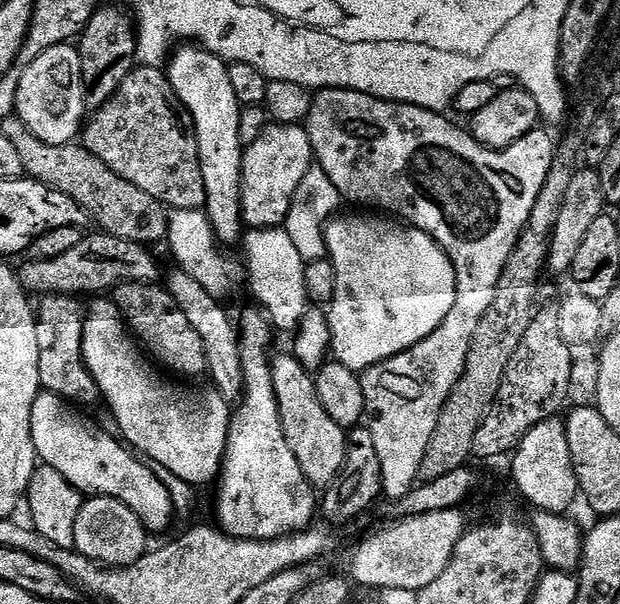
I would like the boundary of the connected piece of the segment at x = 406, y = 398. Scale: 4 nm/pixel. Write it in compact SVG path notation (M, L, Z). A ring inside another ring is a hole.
M324 88L314 93L311 109L305 121L317 167L329 176L342 199L347 204L364 204L367 207L364 209L378 210L380 213L390 214L392 217L406 222L410 227L420 228L443 247L445 254L453 262L453 270L455 271L455 301L453 302L453 310L449 310L445 322L441 322L441 326L437 326L437 330L433 330L433 334L429 334L429 338L417 342L417 346L413 346L385 362L375 364L361 376L363 397L365 398L365 426L373 434L373 446L377 450L377 459L381 461L381 474L379 475L381 492L384 497L387 496L388 501L400 500L402 496L409 494L409 490L415 487L419 480L421 458L425 458L429 438L433 438L433 430L437 430L437 418L441 418L441 410L445 406L453 386L457 386L457 382L465 370L465 358L469 358L469 342L473 342L473 333L476 332L477 325L481 323L485 310L489 310L489 306L493 303L493 294L497 294L497 282L501 282L501 270L505 270L505 262L509 262L509 254L513 254L513 250L517 246L517 238L533 210L533 202L537 202L537 194L541 194L541 186L545 186L545 178L553 166L553 158L557 151L556 137L551 137L549 133L543 132L544 130L536 130L525 134L525 138L513 142L513 146L508 148L486 148L484 144L477 143L475 137L466 127L458 128L457 125L450 124L446 120L447 118L446 115L430 112L412 104L389 102L381 98L373 98L369 94L354 92L348 88Z

